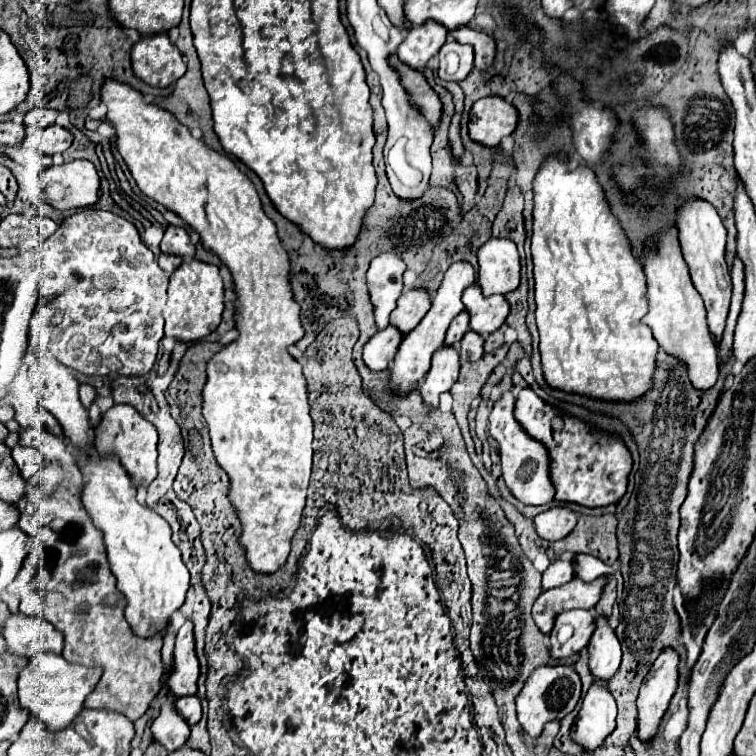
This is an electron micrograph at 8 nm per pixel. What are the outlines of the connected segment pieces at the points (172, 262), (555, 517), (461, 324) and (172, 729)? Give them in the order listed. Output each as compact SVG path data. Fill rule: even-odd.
M160 254L158 264L160 264L160 268L162 268L164 272L172 274L172 272L182 264L182 258L180 258L180 256L170 256L170 254Z
M554 506L534 518L534 526L540 538L556 542L566 538L576 526L576 514L570 508Z
M462 312L460 316L456 316L446 332L446 338L444 338L444 346L454 346L456 342L462 340L462 336L468 332L468 314Z
M164 702L158 718L154 718L152 722L152 734L158 744L162 744L168 752L174 752L186 744L190 736L190 726L176 712L174 702Z

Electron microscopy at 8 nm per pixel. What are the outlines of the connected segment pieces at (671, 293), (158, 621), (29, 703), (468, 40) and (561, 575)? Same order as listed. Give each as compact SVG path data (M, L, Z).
M668 228L666 234L662 234L656 242L656 248L646 250L646 284L648 284L648 302L650 312L646 314L644 322L652 328L652 334L660 348L670 354L672 358L678 358L688 370L690 384L696 390L708 390L718 380L718 358L716 358L716 344L710 336L708 324L706 324L706 308L696 292L696 288L690 284L688 266L682 258L682 250L678 244L678 232L674 228Z
M98 452L92 456L74 456L86 480L82 504L94 526L104 534L104 546L110 570L116 576L116 588L126 598L126 622L140 638L164 636L172 614L182 606L190 586L190 574L182 562L180 550L170 538L170 526L154 510L138 504L136 488L116 458L100 458Z
M50 652L34 654L18 674L20 706L30 710L32 714L38 714L46 722L48 730L52 732L62 730L80 714L86 696L96 688L100 676L102 676L102 668L86 668L86 666L70 664L62 656Z
M464 26L462 30L448 30L448 34L454 40L458 40L460 44L472 44L472 48L474 48L474 66L476 68L486 68L486 66L492 64L494 52L496 52L492 36L488 36L484 32L478 32L478 30L472 30L468 26Z
M560 558L560 560L554 560L542 574L542 588L544 590L550 590L550 588L556 588L556 586L562 586L566 582L570 582L574 578L574 568L572 568L572 562L566 560L566 558Z

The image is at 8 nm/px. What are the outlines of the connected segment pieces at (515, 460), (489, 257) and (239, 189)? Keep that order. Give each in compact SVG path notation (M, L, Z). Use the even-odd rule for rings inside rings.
M504 392L504 396L494 404L490 412L490 434L500 444L500 464L502 464L502 478L506 482L506 488L512 492L514 498L518 498L522 504L548 504L554 500L554 486L548 476L548 452L546 448L530 438L520 424L514 420L514 392Z
M490 238L478 248L478 284L486 296L508 294L520 284L520 256L516 244L506 238Z
M106 80L102 86L102 104L108 110L106 118L116 128L118 152L128 164L138 188L194 228L200 236L200 244L218 256L230 270L232 290L236 294L234 320L238 336L208 360L206 384L202 390L202 414L208 424L214 458L230 480L228 498L242 526L238 542L244 548L246 564L258 574L274 574L286 564L292 536L300 526L312 466L312 418L306 396L306 378L302 366L294 362L288 352L288 346L296 344L306 334L300 322L300 306L292 294L288 252L280 246L276 226L264 214L254 184L226 154L192 138L190 130L170 112L144 102L142 94L128 84Z

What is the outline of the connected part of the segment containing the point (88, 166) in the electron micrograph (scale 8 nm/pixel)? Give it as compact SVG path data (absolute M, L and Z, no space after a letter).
M74 160L62 166L50 166L42 174L44 182L44 192L48 196L48 204L58 208L58 210L76 210L84 206L92 206L98 202L98 188L100 188L100 178L92 162L88 160Z

